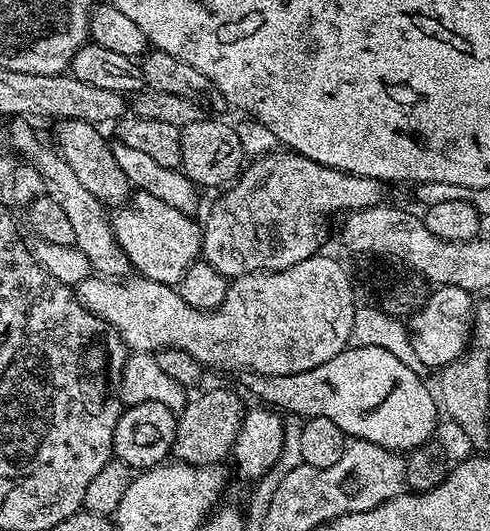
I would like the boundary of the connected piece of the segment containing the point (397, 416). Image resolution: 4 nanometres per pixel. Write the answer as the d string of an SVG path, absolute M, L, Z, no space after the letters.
M348 345L341 353L337 353L337 357L329 357L325 365L317 365L317 369L305 369L305 373L262 375L243 369L238 375L240 385L249 394L256 395L263 402L260 404L280 412L292 411L291 415L295 417L329 417L329 421L334 421L352 440L373 441L373 445L381 445L390 451L410 453L421 444L432 442L434 435L431 434L439 423L439 415L441 419L440 404L433 391L431 396L430 389L423 384L424 376L409 369L409 366L399 361L393 353L379 347Z

